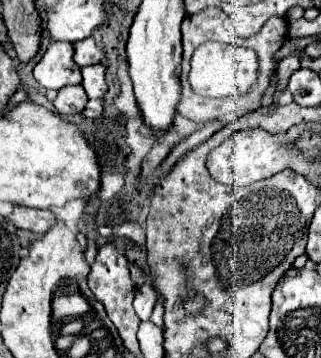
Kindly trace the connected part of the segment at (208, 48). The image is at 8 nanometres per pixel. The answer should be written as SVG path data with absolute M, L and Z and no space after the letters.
M206 42L196 48L190 60L190 84L196 92L208 98L230 98L234 94L242 96L248 94L250 88L258 80L258 56L250 48L244 46L230 46L220 42Z

